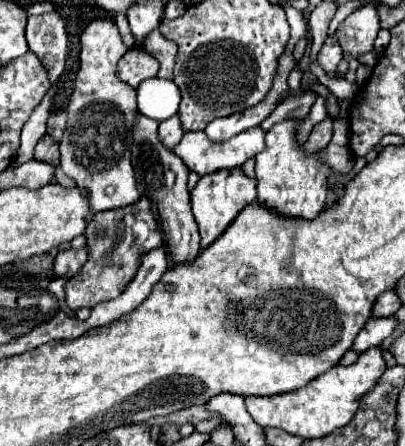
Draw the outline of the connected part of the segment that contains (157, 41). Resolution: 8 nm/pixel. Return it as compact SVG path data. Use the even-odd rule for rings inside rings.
M158 28L150 32L150 36L146 36L144 42L144 50L148 54L152 54L158 62L160 62L160 70L158 76L160 78L172 78L172 70L174 70L174 58L176 58L176 50L178 46L174 42L170 42L168 38L164 38Z

